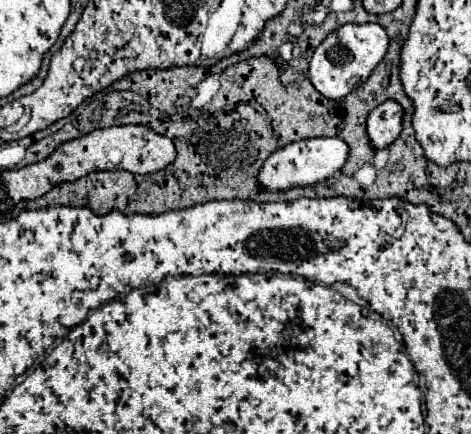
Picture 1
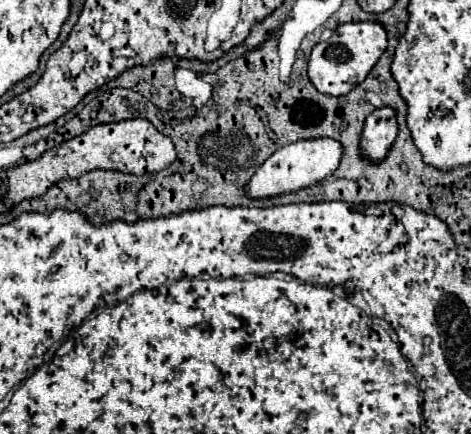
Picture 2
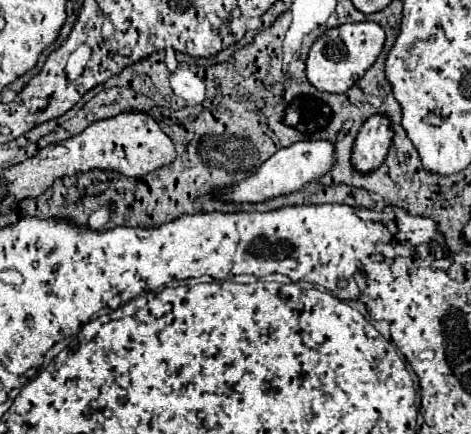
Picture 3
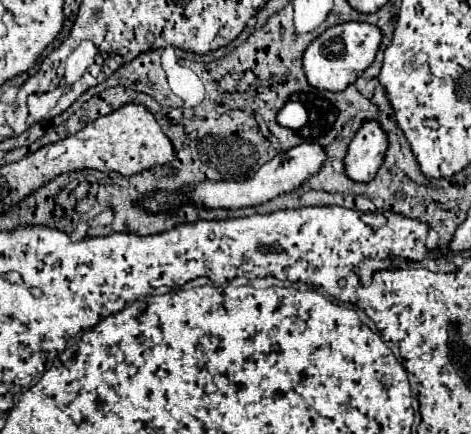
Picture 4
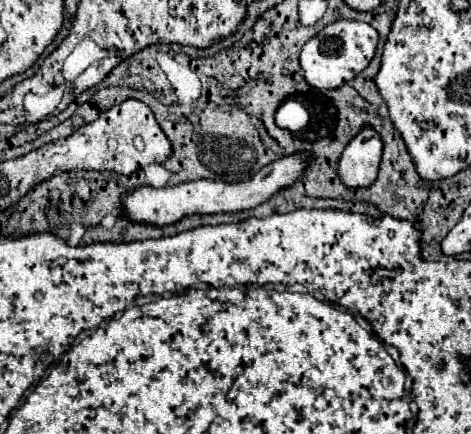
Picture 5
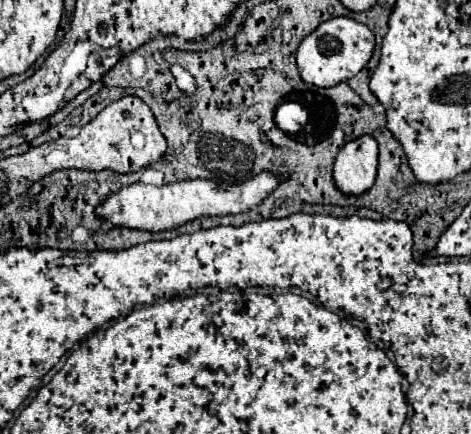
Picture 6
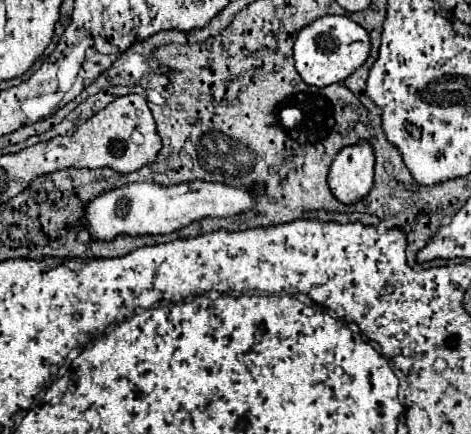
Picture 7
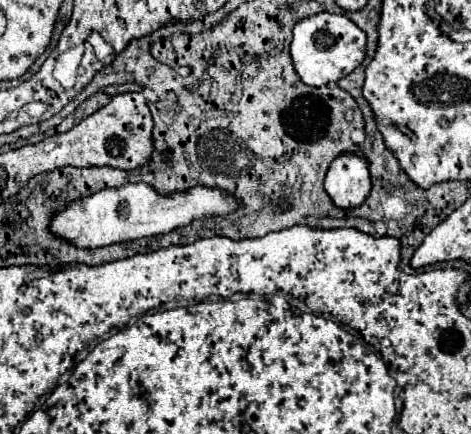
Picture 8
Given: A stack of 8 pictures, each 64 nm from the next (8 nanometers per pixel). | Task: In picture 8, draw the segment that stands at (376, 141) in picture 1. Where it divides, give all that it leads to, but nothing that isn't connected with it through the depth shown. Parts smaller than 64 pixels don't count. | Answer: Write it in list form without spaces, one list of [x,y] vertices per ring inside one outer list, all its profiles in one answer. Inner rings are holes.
[[[340,154],[330,164],[324,190],[338,208],[358,208],[370,194],[370,188],[370,172],[364,158],[356,154]]]

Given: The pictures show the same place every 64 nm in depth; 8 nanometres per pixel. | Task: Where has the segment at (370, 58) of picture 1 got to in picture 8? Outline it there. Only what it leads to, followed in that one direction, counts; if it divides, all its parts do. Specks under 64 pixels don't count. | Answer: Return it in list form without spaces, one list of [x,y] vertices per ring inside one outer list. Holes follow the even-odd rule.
[[[320,12],[296,22],[290,56],[300,80],[308,86],[324,86],[348,76],[366,56],[366,34],[344,14]]]

